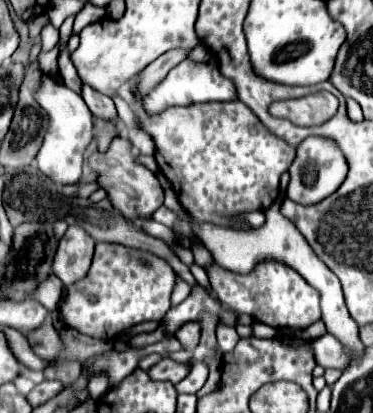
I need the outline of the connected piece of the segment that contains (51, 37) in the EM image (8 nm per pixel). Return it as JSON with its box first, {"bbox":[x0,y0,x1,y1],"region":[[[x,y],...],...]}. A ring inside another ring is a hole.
{"bbox":[41,24,59,50],"region":[[[45,24],[43,30],[41,30],[41,44],[43,44],[43,50],[51,50],[59,40],[59,30],[55,30],[51,24]]]}

